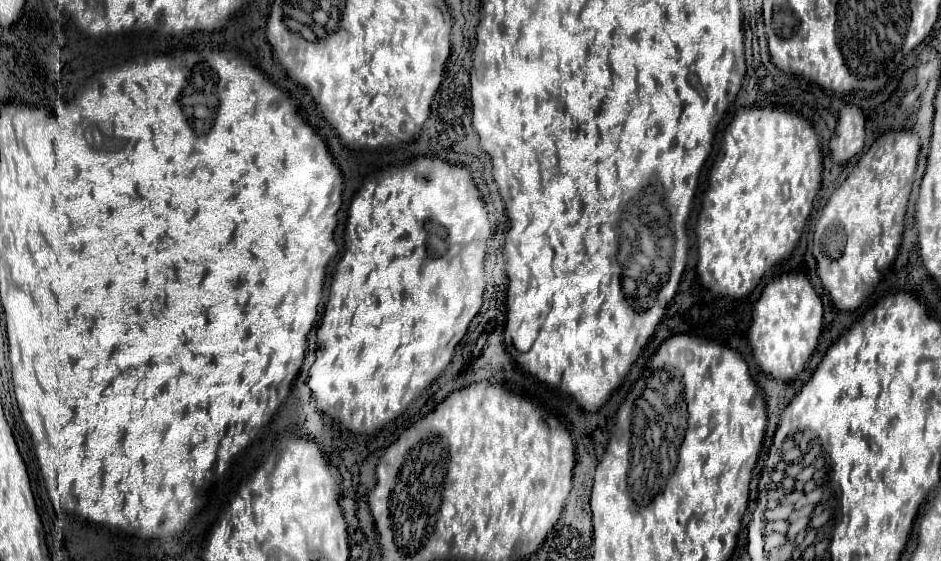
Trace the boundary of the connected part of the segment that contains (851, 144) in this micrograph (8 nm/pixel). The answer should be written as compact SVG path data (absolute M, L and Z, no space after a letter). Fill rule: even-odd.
M845 106L839 112L835 136L829 142L833 160L843 164L853 158L865 144L865 116L857 106Z

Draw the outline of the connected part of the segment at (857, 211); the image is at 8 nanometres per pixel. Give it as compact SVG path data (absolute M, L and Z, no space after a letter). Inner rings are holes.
M887 130L883 132L873 146L861 156L847 180L835 188L827 204L821 210L821 216L815 224L813 236L813 256L817 260L817 274L823 286L829 290L835 306L839 310L855 310L861 306L867 294L873 292L875 284L881 280L881 274L891 266L897 256L907 202L911 194L911 184L915 180L915 166L919 154L919 136L909 130Z

